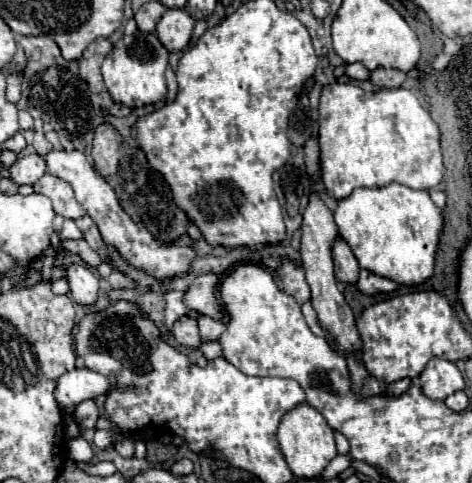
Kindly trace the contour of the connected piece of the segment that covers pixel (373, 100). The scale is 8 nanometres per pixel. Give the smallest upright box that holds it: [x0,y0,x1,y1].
[318,82,444,200]

